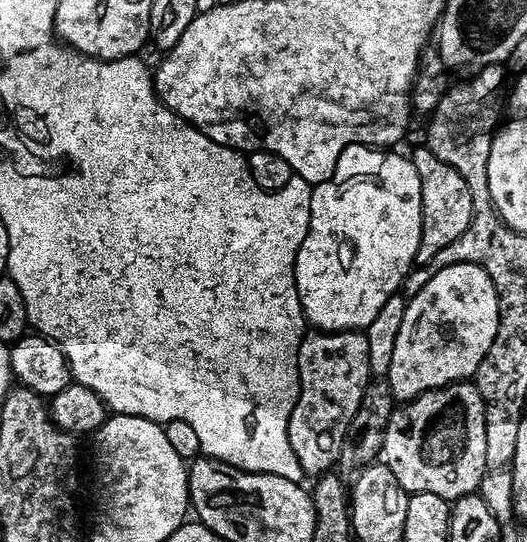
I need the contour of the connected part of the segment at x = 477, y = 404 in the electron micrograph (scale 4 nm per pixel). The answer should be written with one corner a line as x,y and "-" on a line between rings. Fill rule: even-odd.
459,382
443,388
433,388
405,406
395,407
384,430
380,460
388,466
388,470
392,470
392,474
396,474
396,482
400,482
406,492
440,494
440,498
453,502
461,496
473,496
481,489
482,479
488,471
484,458
485,441
486,407
482,395
478,393
478,385

